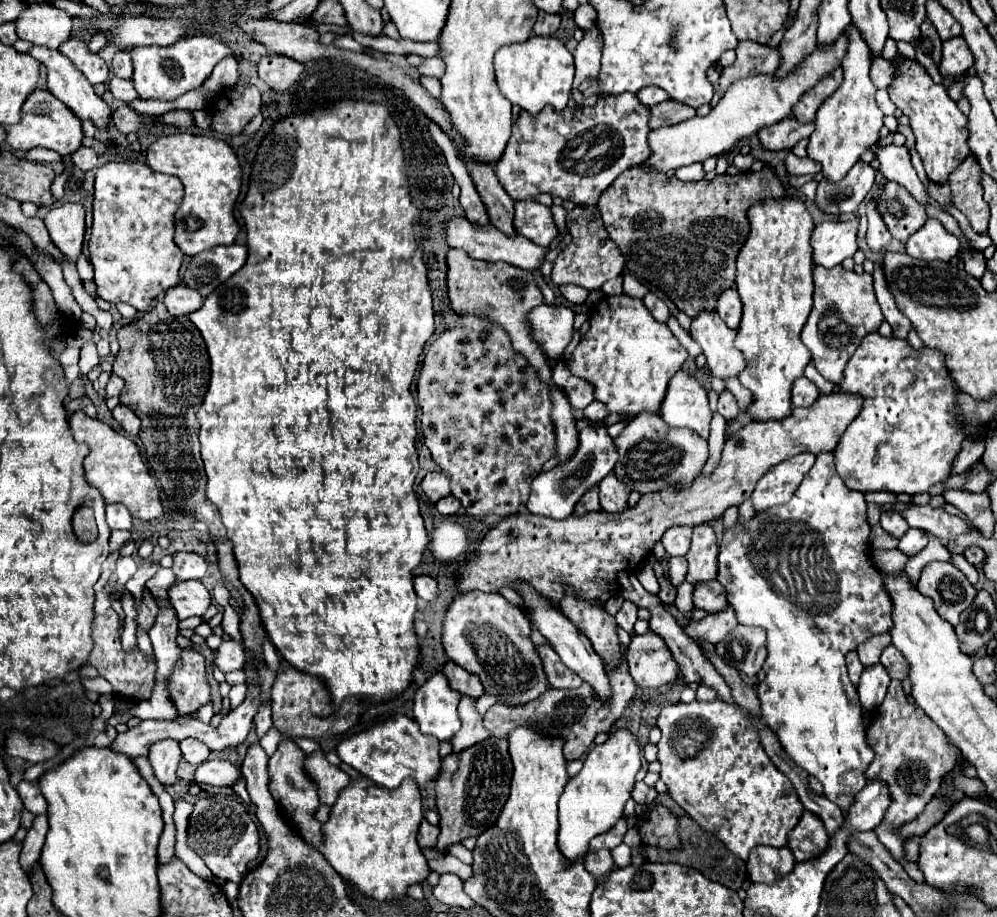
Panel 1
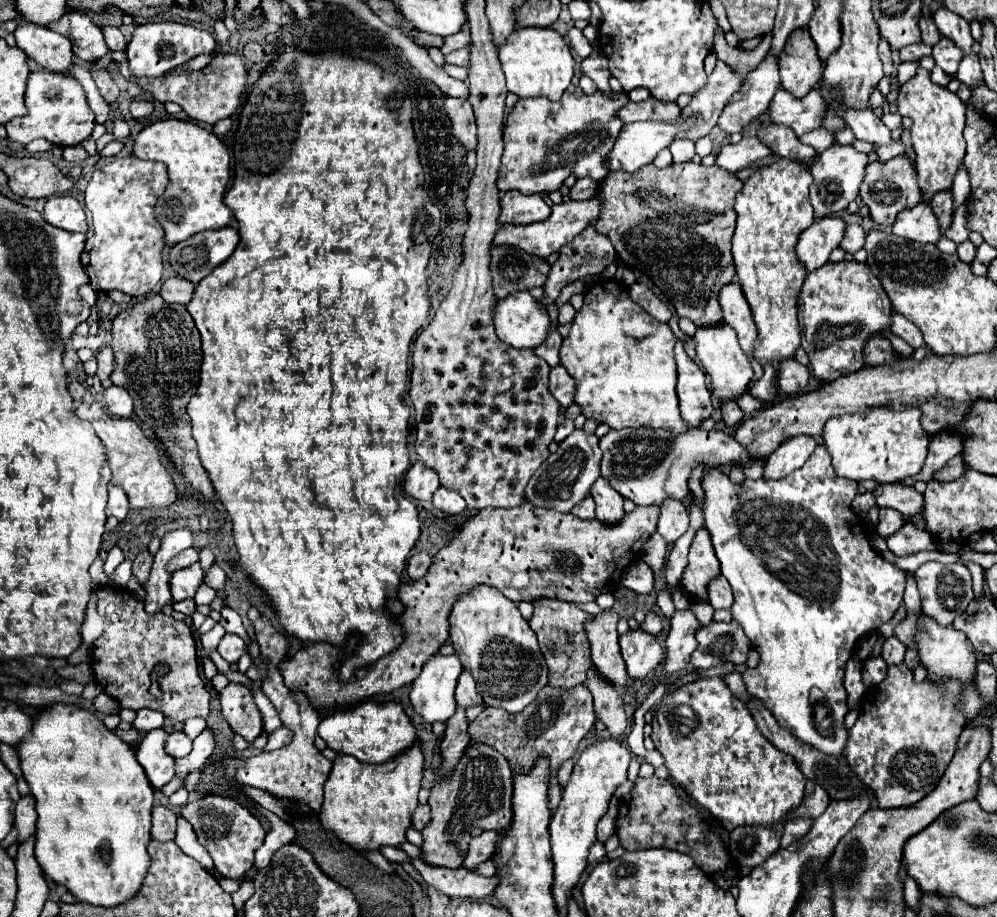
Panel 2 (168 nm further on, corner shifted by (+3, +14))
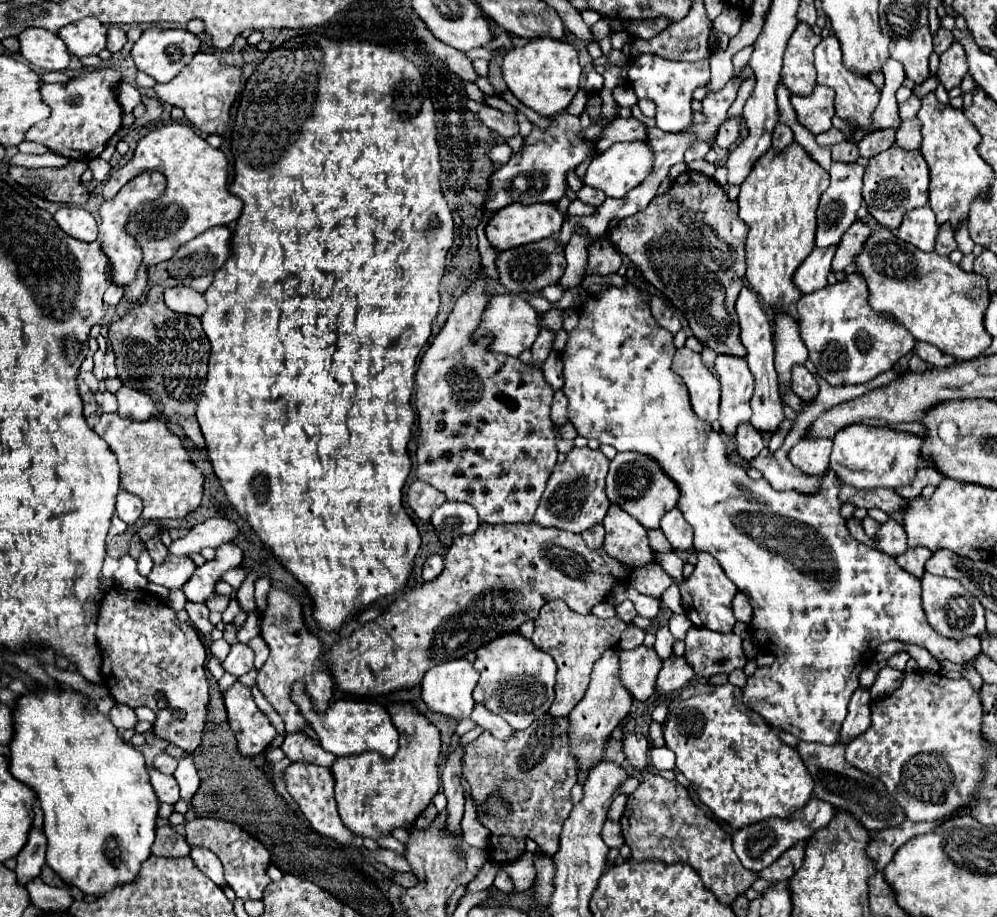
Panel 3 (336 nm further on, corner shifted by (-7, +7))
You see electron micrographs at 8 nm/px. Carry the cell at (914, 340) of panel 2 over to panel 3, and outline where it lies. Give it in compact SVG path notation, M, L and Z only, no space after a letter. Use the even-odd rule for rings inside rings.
M917 341L917 343L915 343L913 355L921 357L923 361L927 361L927 363L933 365L933 367L947 367L947 365L955 363L955 359L951 359L949 355L943 355L937 347L933 347L933 345L929 345L929 343L923 343L923 341Z

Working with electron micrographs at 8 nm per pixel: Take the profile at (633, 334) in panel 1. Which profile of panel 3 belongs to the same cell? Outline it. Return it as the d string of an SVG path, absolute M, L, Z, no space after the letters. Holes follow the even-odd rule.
M635 285L611 287L591 295L579 309L579 325L569 333L567 347L561 353L569 421L587 439L593 437L599 443L613 445L617 451L639 451L659 461L681 489L677 507L695 531L695 549L709 551L737 589L747 593L753 607L749 631L761 649L775 655L771 667L759 667L747 679L743 689L747 707L799 741L835 745L847 717L847 703L855 687L859 687L859 673L867 665L865 657L872 656L881 643L895 639L915 643L925 647L937 661L947 659L957 665L981 653L977 637L949 639L933 631L921 607L921 581L903 571L891 555L879 553L851 537L847 521L839 513L841 481L833 469L823 473L815 493L799 493L775 491L765 479L753 481L747 477L745 467L727 461L719 433L691 411L687 387L671 369L673 355L673 335L657 325L647 307L647 297ZM805 665L813 665L815 671L803 673Z

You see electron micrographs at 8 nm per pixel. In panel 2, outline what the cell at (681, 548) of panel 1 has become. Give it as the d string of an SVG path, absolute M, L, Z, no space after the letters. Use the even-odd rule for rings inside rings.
M663 500L659 506L659 520L657 520L657 532L665 538L665 542L673 544L677 538L681 538L689 528L689 514L683 502L679 500Z

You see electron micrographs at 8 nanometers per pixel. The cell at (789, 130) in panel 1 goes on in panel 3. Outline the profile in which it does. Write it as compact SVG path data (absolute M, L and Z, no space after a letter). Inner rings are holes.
M817 85L807 97L791 95L791 105L797 111L797 121L813 135L825 133L833 127L831 119L835 115L835 93L831 89Z

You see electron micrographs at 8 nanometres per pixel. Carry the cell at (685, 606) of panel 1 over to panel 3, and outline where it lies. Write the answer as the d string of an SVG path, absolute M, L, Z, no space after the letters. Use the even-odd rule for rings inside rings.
M685 613L671 615L671 619L669 619L669 629L671 629L671 633L673 633L673 637L675 637L675 639L683 639L691 625L693 625L693 623L687 619L687 615L685 615Z

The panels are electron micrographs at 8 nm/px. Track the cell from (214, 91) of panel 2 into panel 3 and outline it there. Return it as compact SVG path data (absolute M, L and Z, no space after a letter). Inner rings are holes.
M201 51L175 79L171 79L171 83L157 83L153 91L159 101L169 103L171 107L181 107L185 111L185 117L201 133L223 135L231 119L231 107L241 93L241 67L221 65L211 51Z

